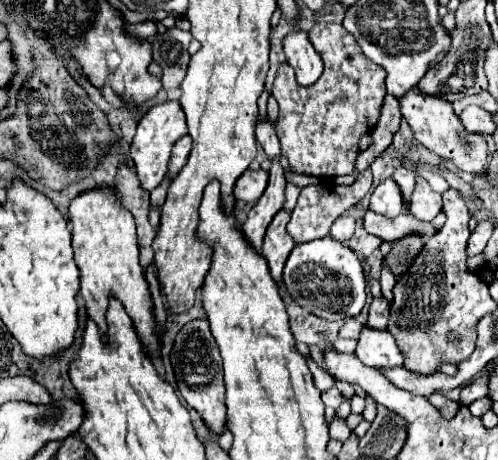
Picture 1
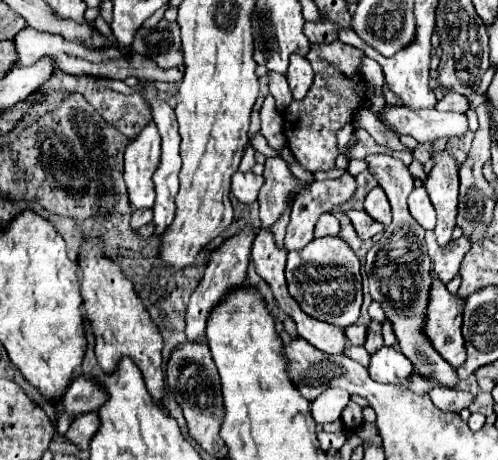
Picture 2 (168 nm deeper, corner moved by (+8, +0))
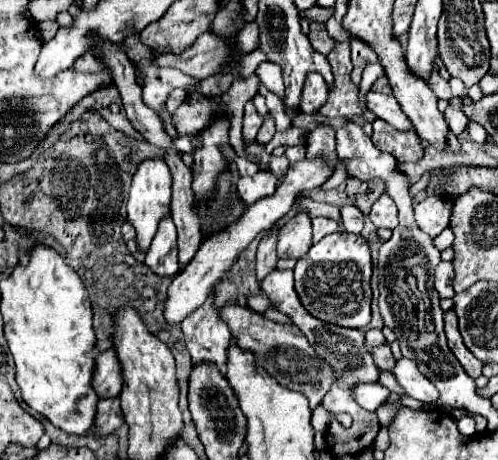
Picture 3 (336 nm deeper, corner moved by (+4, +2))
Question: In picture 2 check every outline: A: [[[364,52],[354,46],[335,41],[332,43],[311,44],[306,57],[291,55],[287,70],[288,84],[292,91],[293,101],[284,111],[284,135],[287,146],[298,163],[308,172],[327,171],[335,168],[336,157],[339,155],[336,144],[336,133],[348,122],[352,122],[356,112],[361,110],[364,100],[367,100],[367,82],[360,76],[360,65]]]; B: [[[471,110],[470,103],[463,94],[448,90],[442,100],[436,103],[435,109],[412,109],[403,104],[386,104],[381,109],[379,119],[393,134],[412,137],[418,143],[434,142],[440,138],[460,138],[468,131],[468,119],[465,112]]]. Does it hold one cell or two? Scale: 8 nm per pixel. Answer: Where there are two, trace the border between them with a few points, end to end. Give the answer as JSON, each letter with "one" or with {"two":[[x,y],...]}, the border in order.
{"A":{"two":[[306,57],[313,71],[311,86],[301,99],[293,100]]},"B":{"two":[[435,109],[449,111],[463,113]]}}

